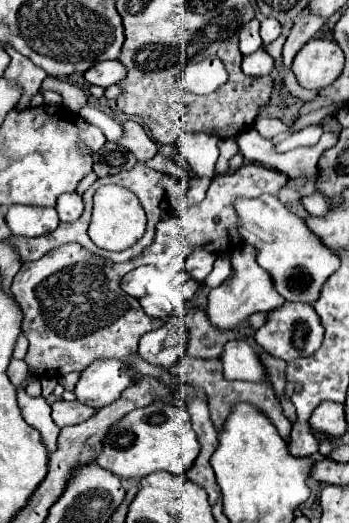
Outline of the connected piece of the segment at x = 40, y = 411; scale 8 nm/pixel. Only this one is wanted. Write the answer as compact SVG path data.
M29 369L29 375L27 375L25 385L19 387L19 391L17 391L17 399L19 399L19 407L21 407L21 411L23 411L23 417L27 419L27 423L29 423L31 427L35 427L35 429L43 435L45 447L53 453L53 451L57 451L59 427L53 423L51 415L47 415L47 401L45 401L43 397L33 399L33 397L29 397L29 395L25 393L27 385L35 381L35 375L37 375L37 373L35 373L33 369Z

